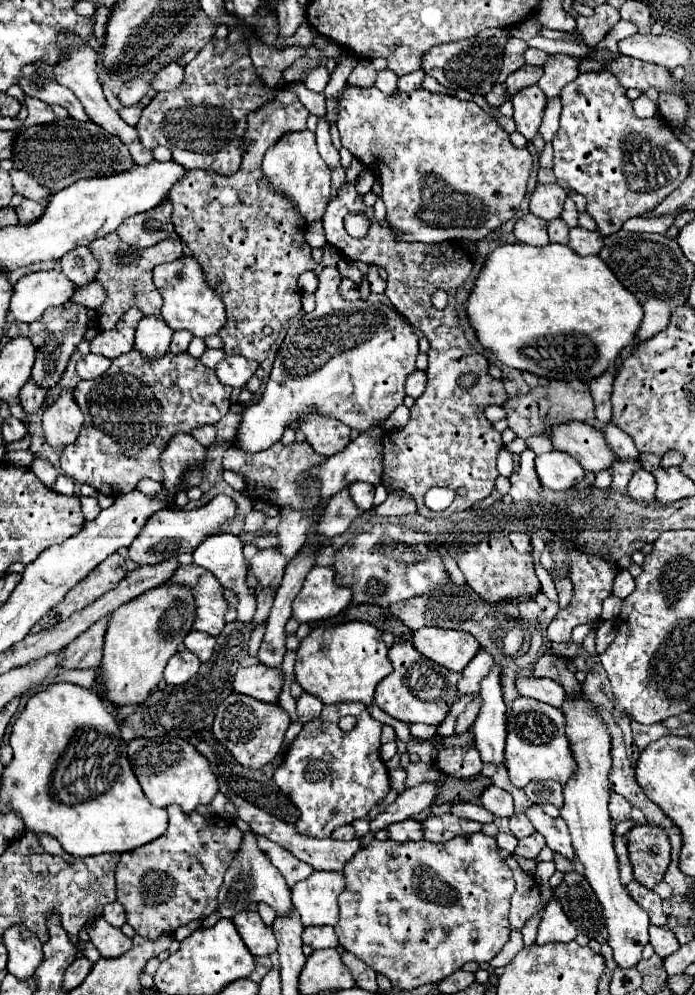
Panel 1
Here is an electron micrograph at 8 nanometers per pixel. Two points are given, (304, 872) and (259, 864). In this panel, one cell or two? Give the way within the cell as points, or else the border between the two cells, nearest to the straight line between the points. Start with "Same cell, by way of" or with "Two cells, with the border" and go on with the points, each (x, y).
Two cells, with the border (257, 835), (259, 847), (268, 855), (272, 864), (277, 868), (277, 871), (280, 871), (284, 880), (286, 880), (286, 884), (291, 889)

